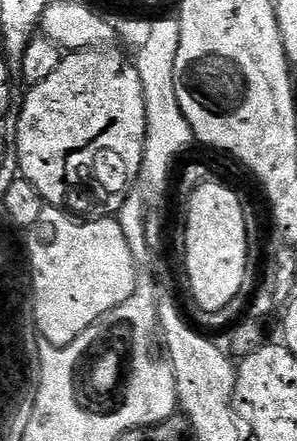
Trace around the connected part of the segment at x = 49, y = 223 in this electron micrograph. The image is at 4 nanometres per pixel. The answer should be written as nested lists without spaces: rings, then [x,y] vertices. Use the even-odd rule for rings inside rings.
[[[49,205],[28,232],[31,319],[40,338],[55,347],[71,345],[88,326],[130,299],[138,285],[139,263],[127,245],[121,224],[116,218],[105,218],[109,217],[80,223],[80,218]]]

